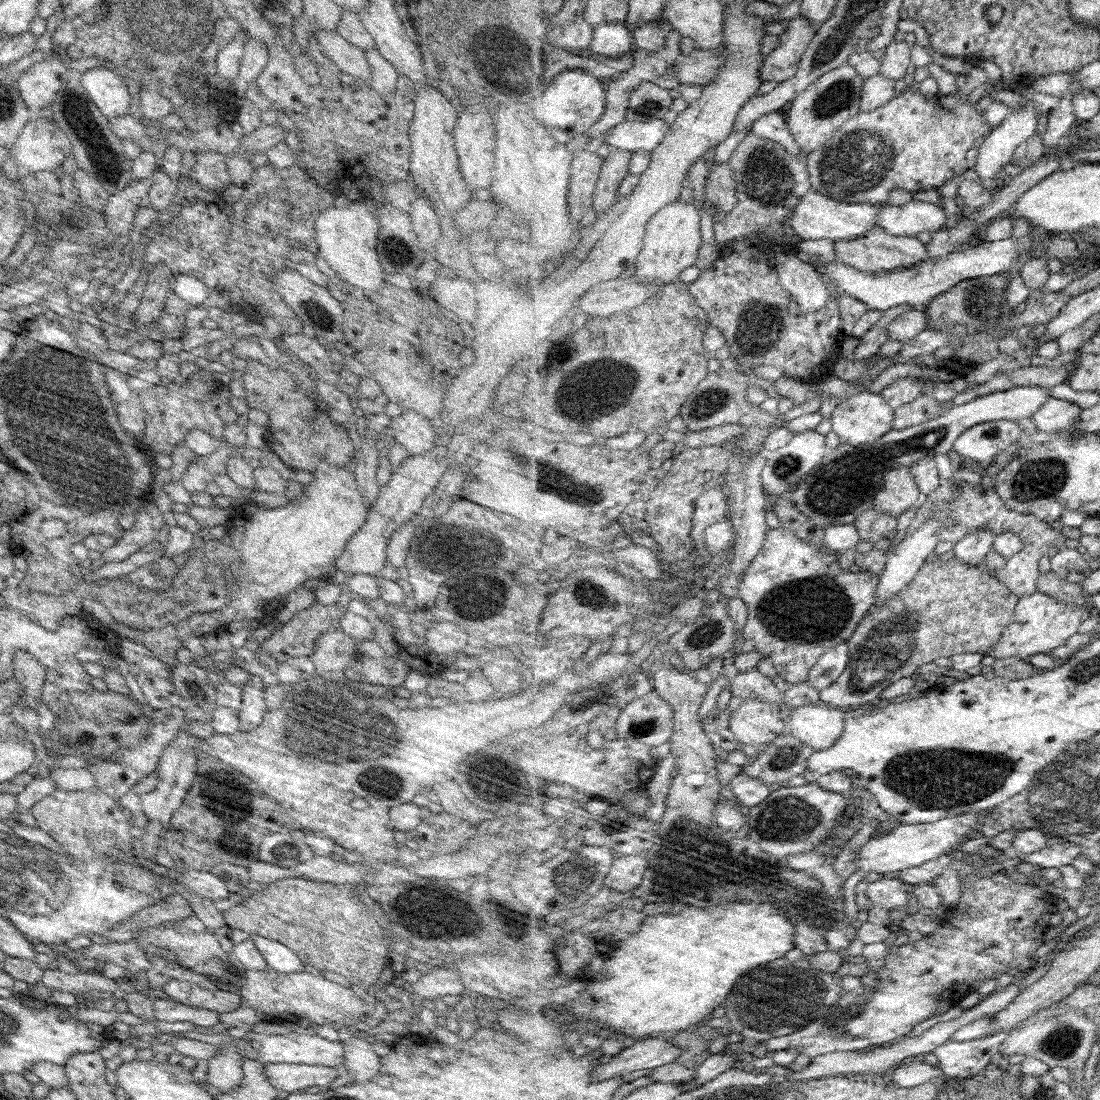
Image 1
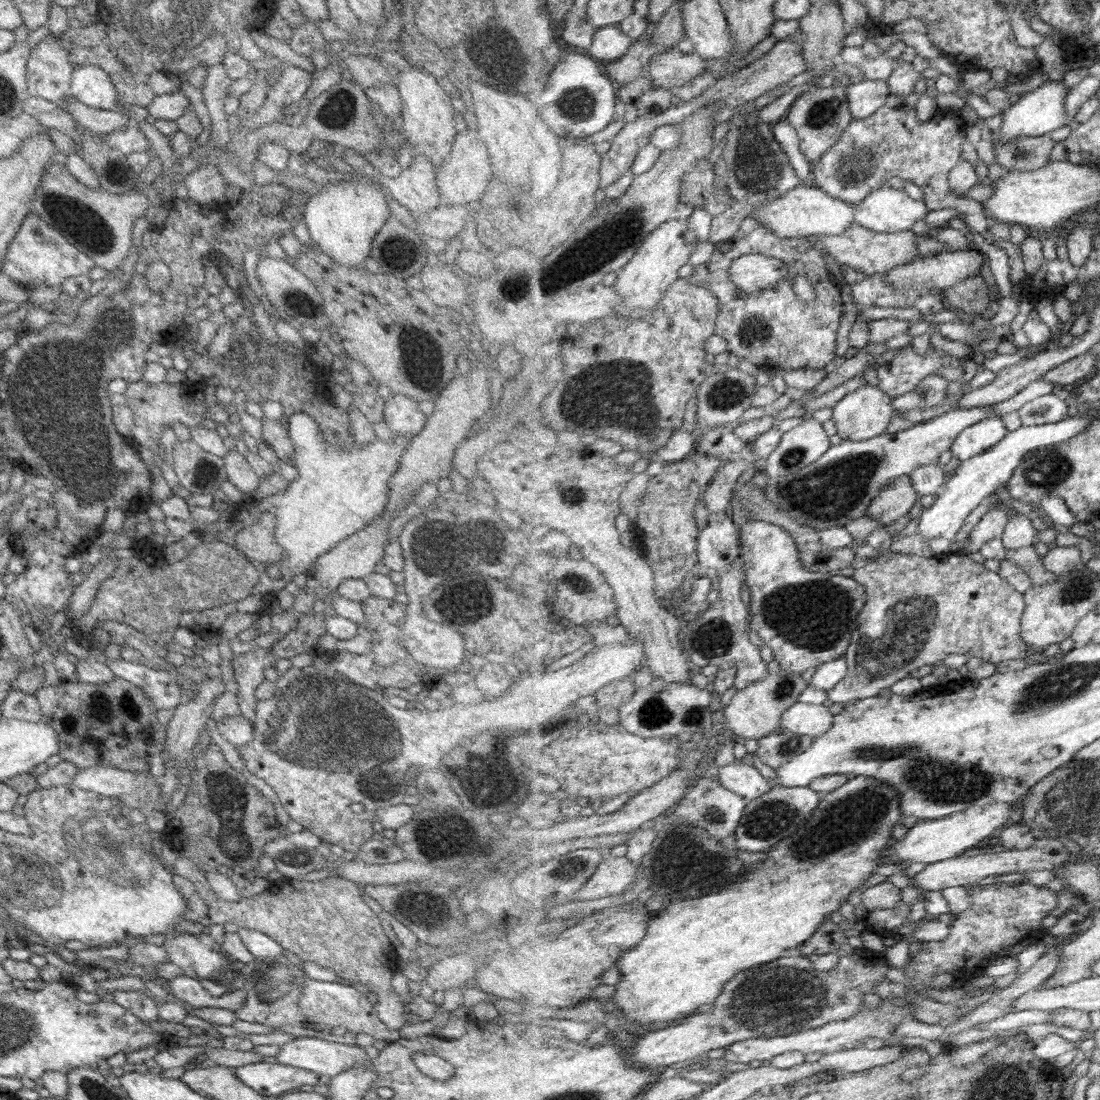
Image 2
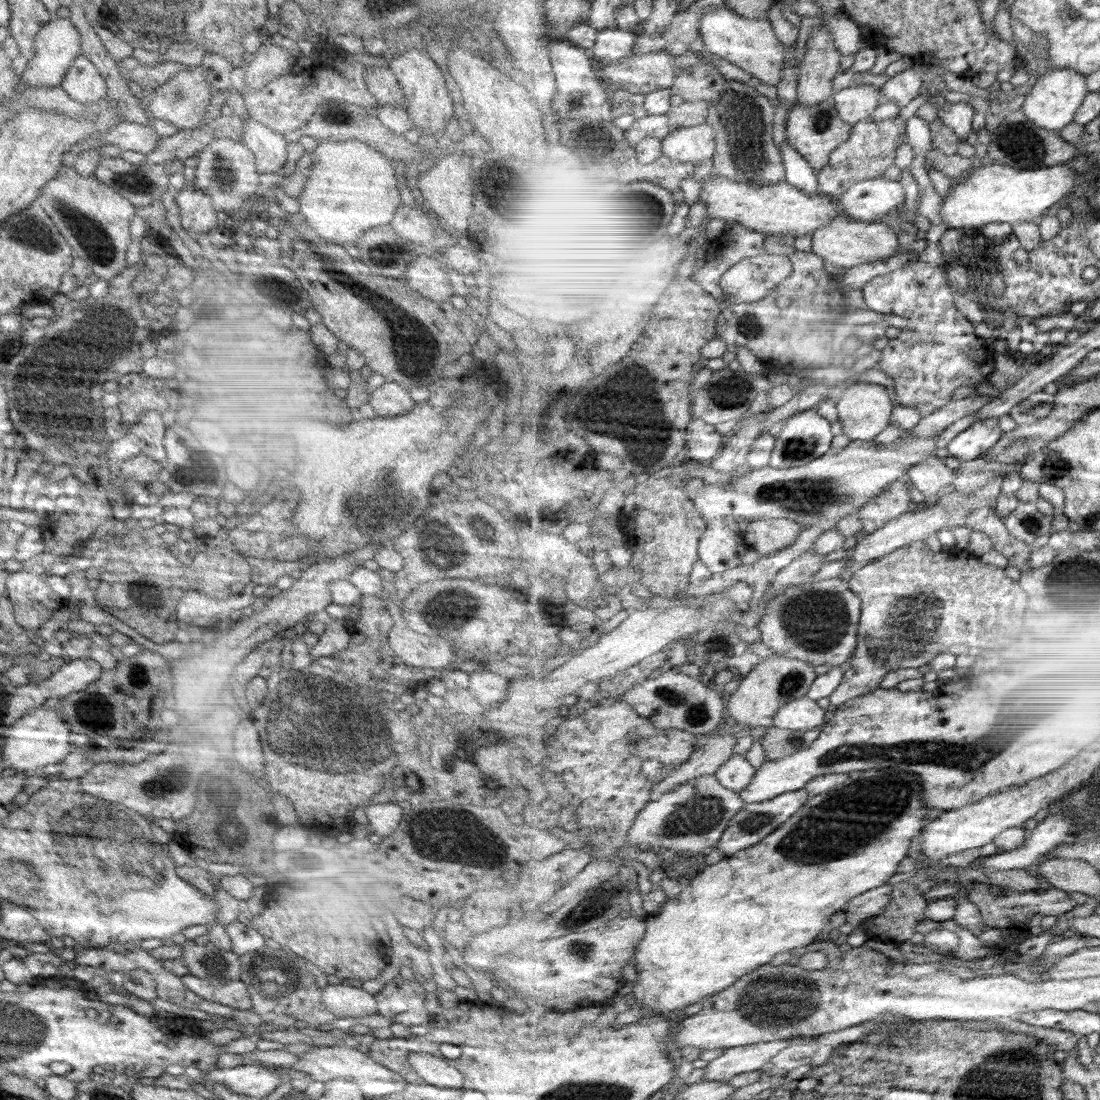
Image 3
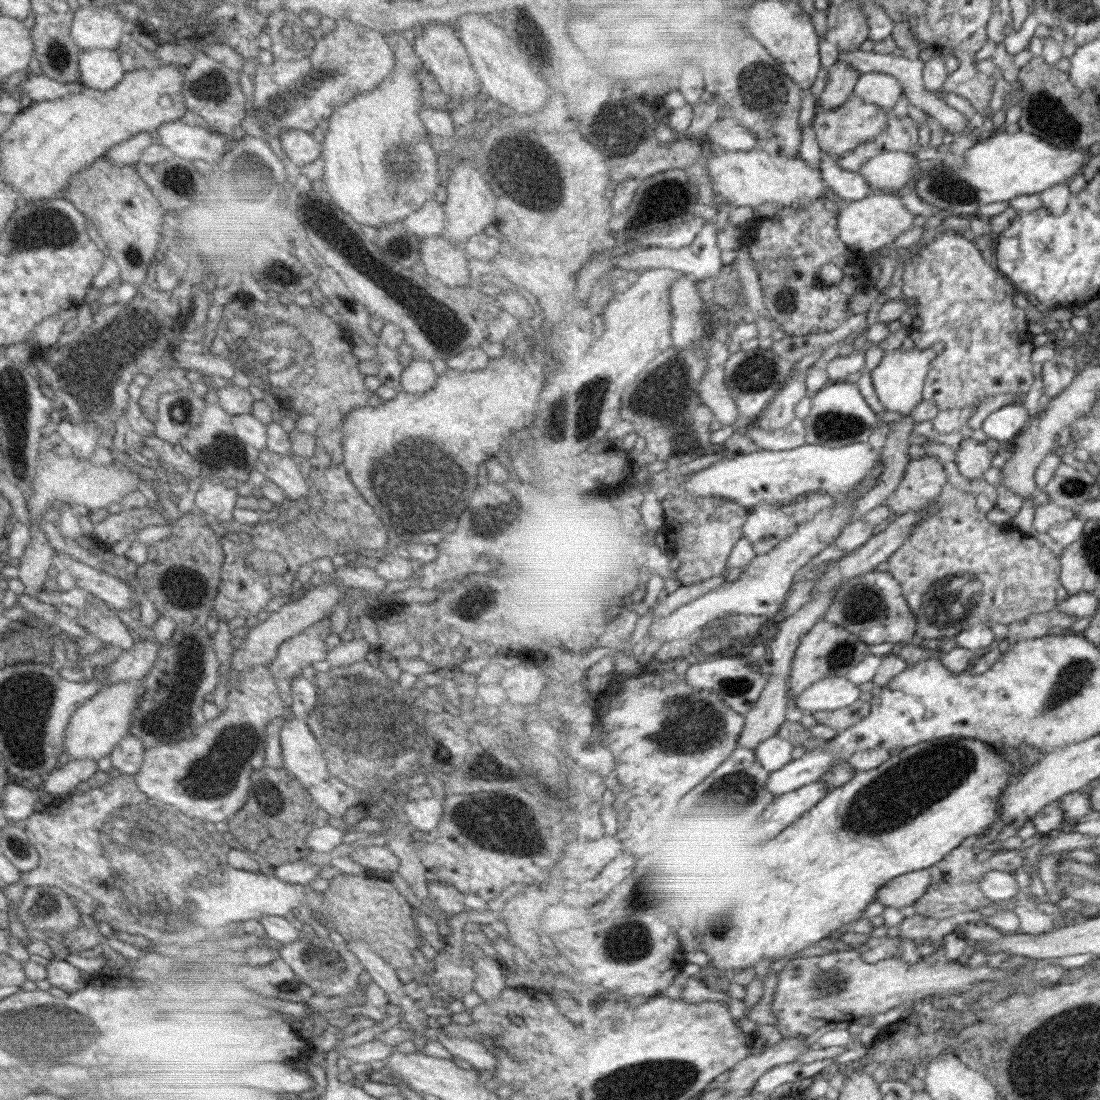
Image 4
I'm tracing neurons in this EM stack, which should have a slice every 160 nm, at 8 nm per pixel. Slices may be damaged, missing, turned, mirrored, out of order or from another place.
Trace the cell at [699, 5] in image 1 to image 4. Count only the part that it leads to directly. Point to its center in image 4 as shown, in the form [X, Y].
[780, 23]

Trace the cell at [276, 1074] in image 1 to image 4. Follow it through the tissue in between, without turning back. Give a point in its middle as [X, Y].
[277, 1078]

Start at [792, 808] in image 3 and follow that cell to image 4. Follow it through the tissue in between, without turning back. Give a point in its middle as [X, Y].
[785, 811]

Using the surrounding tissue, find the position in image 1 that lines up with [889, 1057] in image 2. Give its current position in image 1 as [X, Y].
[889, 1057]

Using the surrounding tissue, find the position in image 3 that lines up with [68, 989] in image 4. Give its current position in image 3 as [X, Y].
[17, 990]

